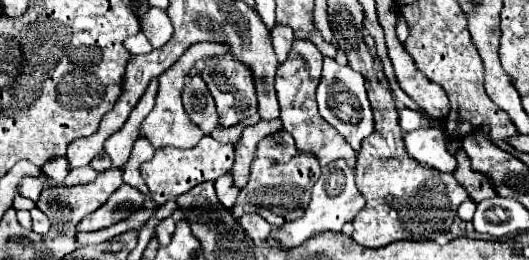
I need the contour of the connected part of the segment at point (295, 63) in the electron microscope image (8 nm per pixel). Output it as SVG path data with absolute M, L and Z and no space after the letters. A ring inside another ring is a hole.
M305 39L293 41L291 55L283 65L279 65L277 77L275 77L275 89L277 89L277 99L281 105L283 129L293 135L297 149L315 153L321 165L327 165L329 161L343 157L353 169L357 163L357 153L351 149L351 145L347 145L343 137L339 137L335 129L331 129L331 125L323 117L319 117L319 111L317 111L315 89L321 79L321 65L323 65L323 55L311 41L305 41Z

